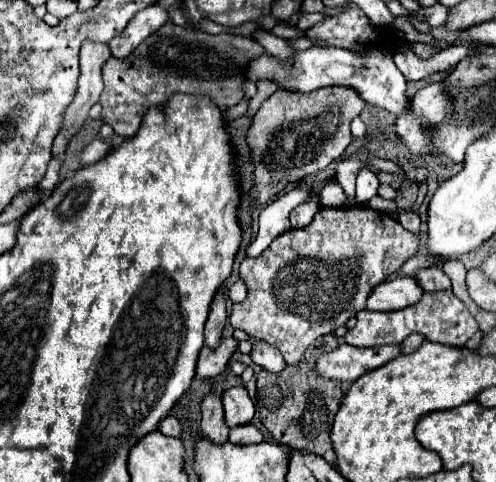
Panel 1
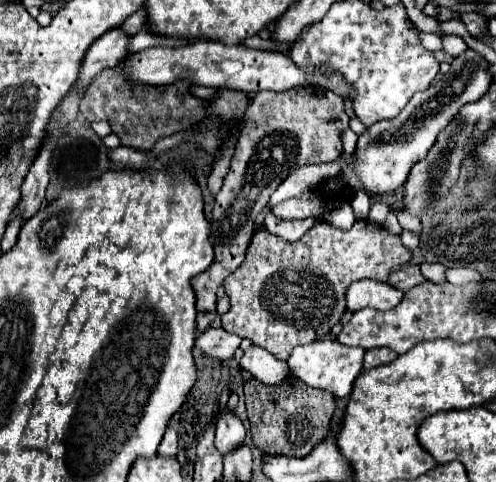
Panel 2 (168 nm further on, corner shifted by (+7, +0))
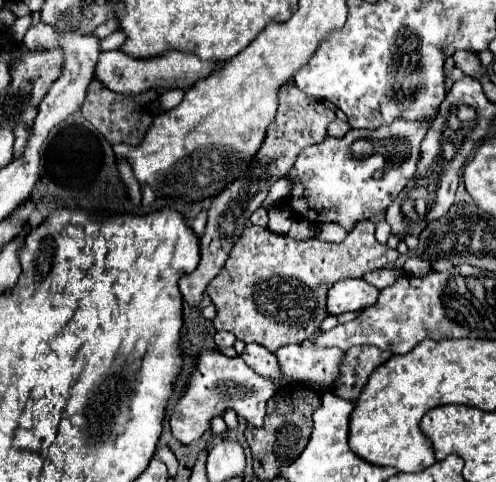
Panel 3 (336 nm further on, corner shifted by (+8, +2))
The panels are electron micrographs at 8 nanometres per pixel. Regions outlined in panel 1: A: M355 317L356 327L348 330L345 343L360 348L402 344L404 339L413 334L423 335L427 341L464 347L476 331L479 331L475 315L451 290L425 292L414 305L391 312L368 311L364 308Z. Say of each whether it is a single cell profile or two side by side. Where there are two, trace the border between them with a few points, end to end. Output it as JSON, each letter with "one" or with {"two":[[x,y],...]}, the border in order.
{"A":"one"}

